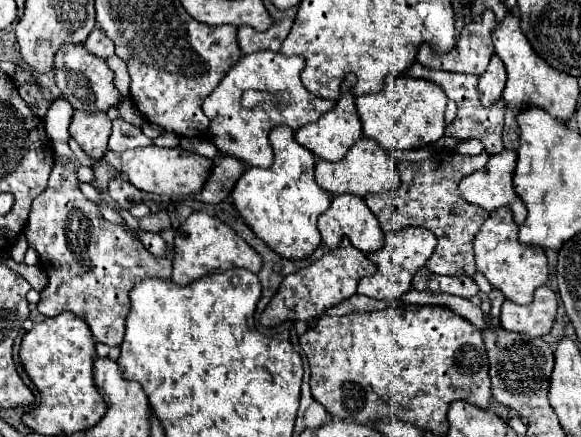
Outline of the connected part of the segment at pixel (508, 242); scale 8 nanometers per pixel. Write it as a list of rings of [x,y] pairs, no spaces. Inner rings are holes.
[[[500,207],[486,219],[486,223],[474,239],[474,253],[476,269],[486,275],[492,287],[500,289],[506,295],[506,299],[514,303],[530,303],[534,299],[534,289],[548,281],[546,253],[538,251],[538,247],[522,247],[522,243],[518,241],[518,225],[514,225],[514,217],[510,215],[508,207]]]

